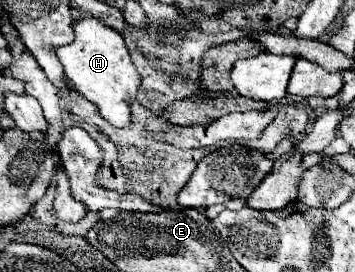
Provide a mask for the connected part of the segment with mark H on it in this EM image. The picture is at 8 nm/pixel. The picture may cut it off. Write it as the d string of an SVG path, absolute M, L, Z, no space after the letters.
M87 17L73 21L75 39L69 45L55 47L55 55L63 65L65 77L75 91L93 101L101 115L115 127L127 127L131 115L131 101L141 87L141 75L131 63L131 55L125 47L119 31L103 25L99 19Z

